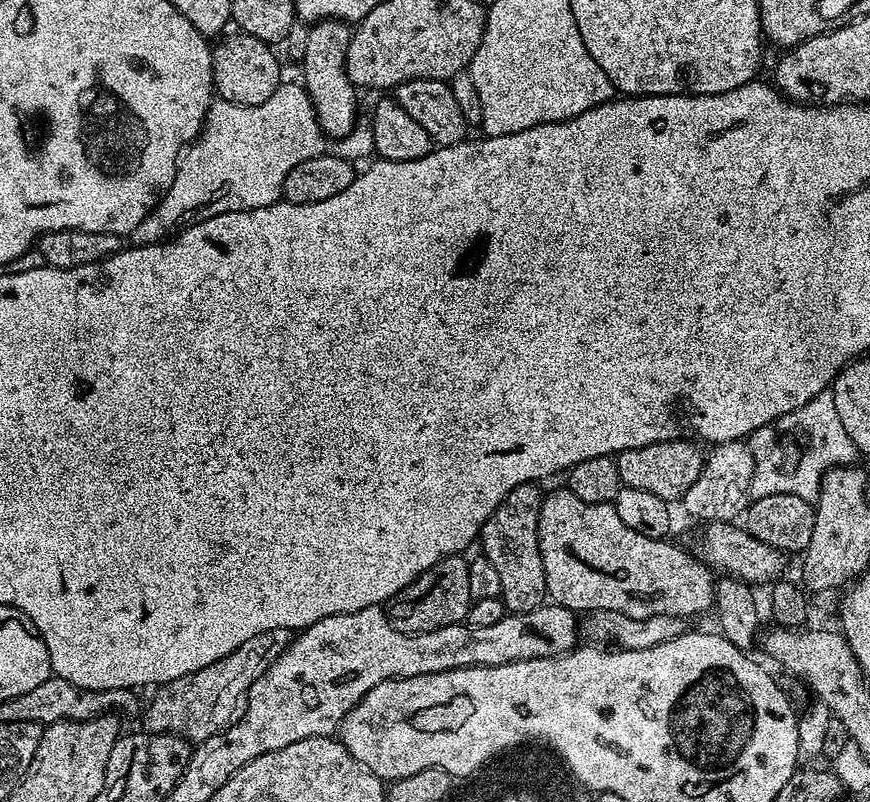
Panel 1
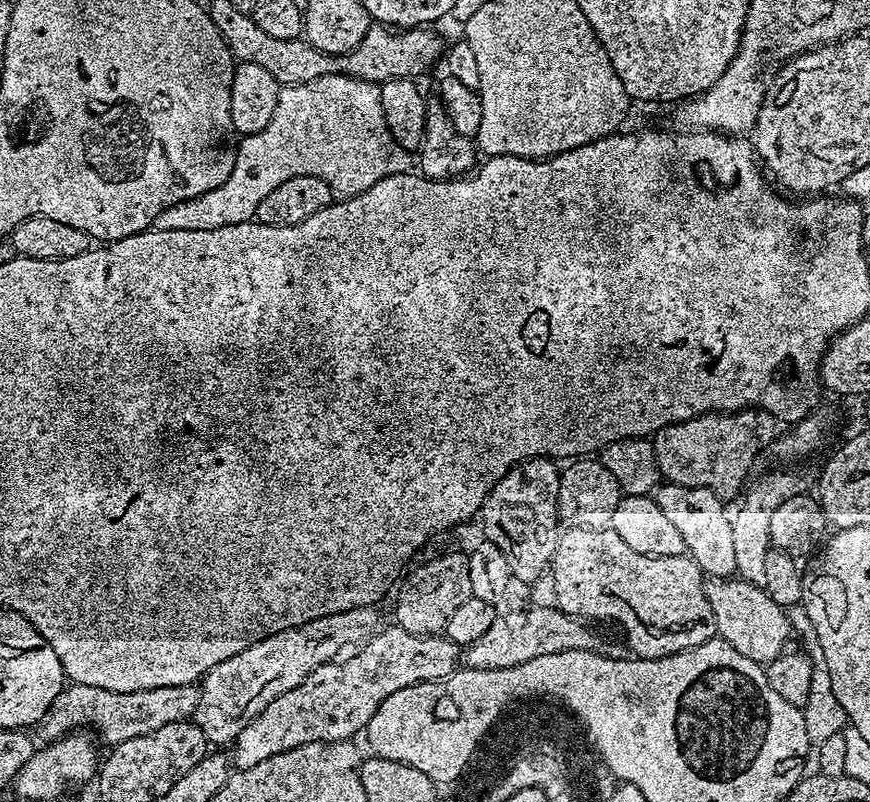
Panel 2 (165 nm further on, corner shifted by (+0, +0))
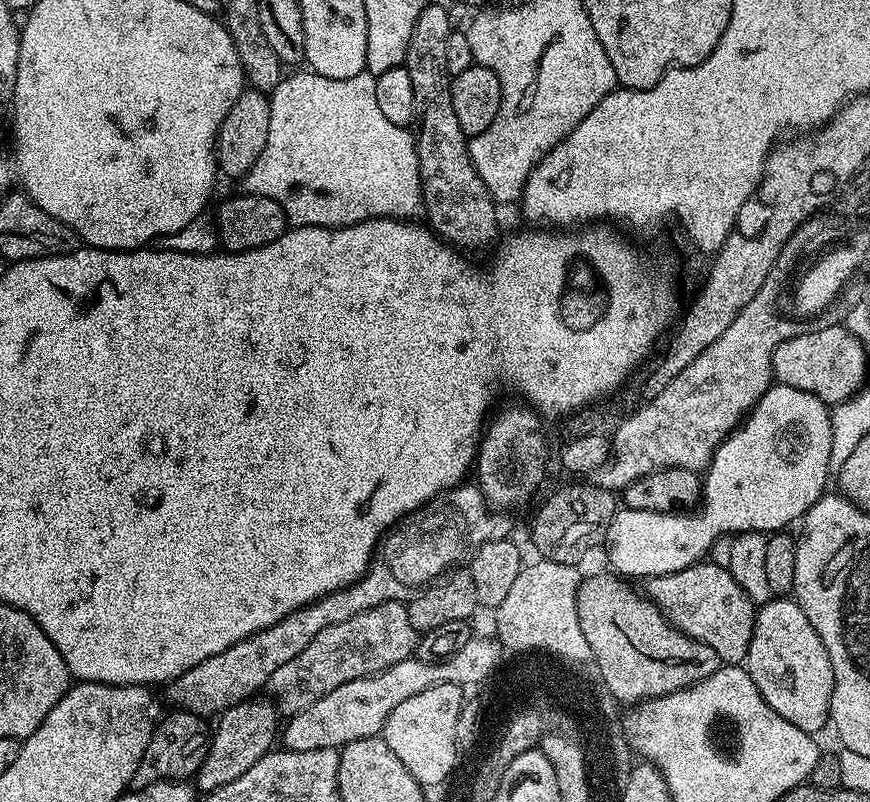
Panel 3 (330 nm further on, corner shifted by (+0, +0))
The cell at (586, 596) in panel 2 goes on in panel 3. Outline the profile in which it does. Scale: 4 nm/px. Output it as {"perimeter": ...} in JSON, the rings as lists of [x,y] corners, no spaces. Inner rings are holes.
{"perimeter":[[[600,572],[579,581],[576,590],[576,612],[582,634],[593,655],[595,671],[612,684],[612,692],[623,700],[634,700],[638,704],[654,700],[671,692],[689,688],[700,680],[710,678],[722,666],[718,654],[702,642],[684,635],[679,628],[672,627],[663,612],[648,599],[647,595],[631,592],[619,575]]]}

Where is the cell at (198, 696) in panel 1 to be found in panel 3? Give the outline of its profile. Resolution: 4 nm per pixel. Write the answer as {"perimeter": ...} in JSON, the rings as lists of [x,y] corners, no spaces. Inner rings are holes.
{"perimeter":[[[399,600],[386,602],[346,622],[338,622],[338,626],[326,626],[326,630],[322,630],[322,634],[318,634],[298,658],[290,658],[286,666],[274,670],[267,687],[272,688],[271,695],[278,701],[281,713],[301,712],[306,706],[318,702],[318,698],[330,694],[330,690],[338,690],[342,682],[373,676],[375,672],[394,666],[394,662],[409,659],[416,651],[417,639],[418,633],[410,622],[407,603]]]}

